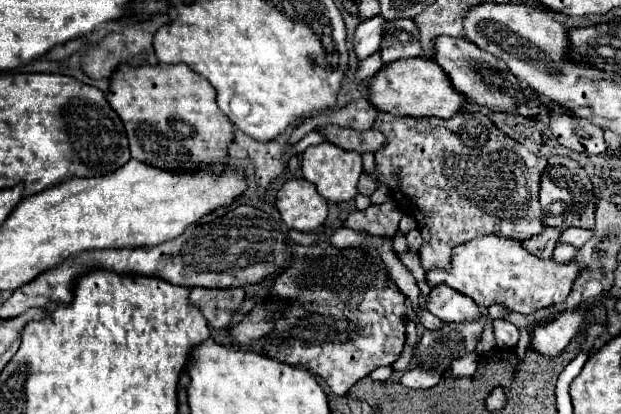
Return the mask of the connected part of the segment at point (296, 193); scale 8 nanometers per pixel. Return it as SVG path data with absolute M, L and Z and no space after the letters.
M305 178L287 180L277 190L275 206L283 222L301 232L319 228L327 218L327 200Z

